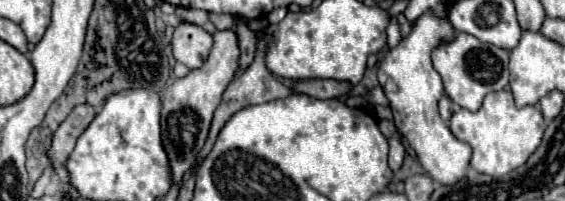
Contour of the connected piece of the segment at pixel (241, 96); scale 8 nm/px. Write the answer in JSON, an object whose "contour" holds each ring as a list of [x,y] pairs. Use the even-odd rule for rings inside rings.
{"contour":[[[259,38],[259,46],[257,46],[257,54],[255,54],[253,64],[251,64],[239,78],[233,78],[233,80],[231,80],[231,84],[227,86],[227,90],[225,90],[225,94],[223,94],[223,100],[221,100],[219,108],[215,110],[215,118],[213,118],[213,124],[211,124],[211,130],[209,130],[209,138],[207,138],[203,150],[201,150],[199,156],[197,156],[199,160],[203,160],[203,158],[211,152],[213,142],[215,142],[219,130],[223,128],[223,124],[225,124],[235,112],[239,112],[241,108],[253,106],[253,104],[263,104],[263,102],[271,102],[271,100],[277,100],[277,98],[287,98],[287,96],[291,94],[291,88],[287,88],[285,84],[281,84],[281,82],[267,70],[267,66],[265,66],[265,52],[267,52],[267,42],[265,42],[263,38]]]}

